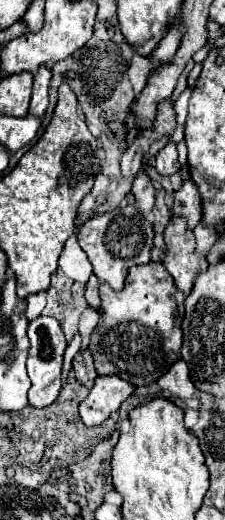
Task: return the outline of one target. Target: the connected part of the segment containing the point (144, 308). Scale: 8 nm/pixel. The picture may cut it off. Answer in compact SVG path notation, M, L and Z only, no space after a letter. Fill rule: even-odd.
M152 261L146 265L130 267L124 289L120 291L114 291L112 287L108 287L108 283L100 285L100 323L96 325L90 337L90 353L94 357L98 375L118 375L120 379L132 385L150 385L158 377L162 377L172 367L174 361L180 359L182 315L178 313L178 303L174 297L176 293L178 289L174 285L174 279L168 275L166 267L162 263L152 263Z

